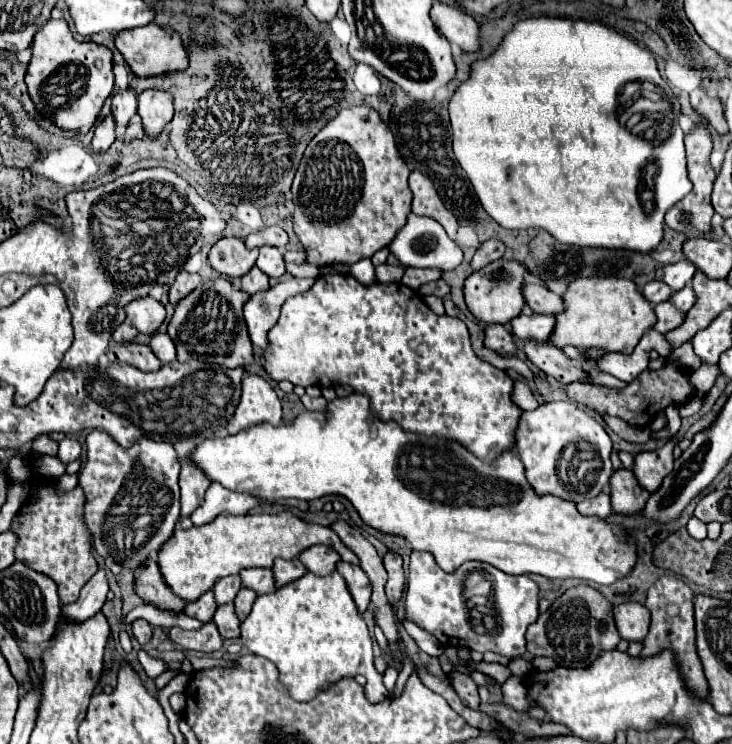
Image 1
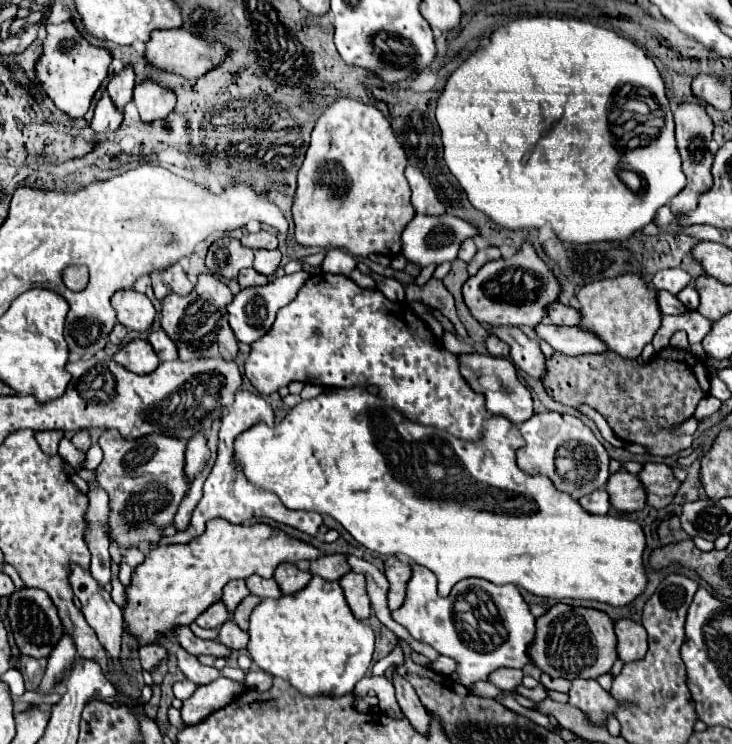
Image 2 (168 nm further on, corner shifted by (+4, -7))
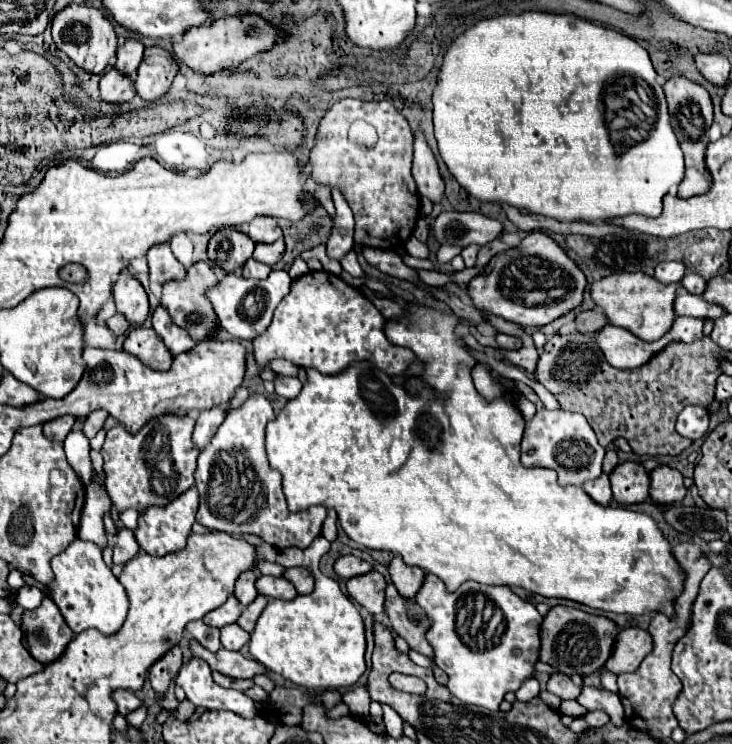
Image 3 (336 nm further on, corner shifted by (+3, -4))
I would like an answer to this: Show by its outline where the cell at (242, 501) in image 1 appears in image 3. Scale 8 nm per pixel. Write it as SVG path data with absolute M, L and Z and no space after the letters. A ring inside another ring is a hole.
M253 393L235 411L231 411L217 429L211 445L197 459L197 489L201 495L197 523L207 529L225 531L229 535L255 533L277 549L299 547L307 549L321 533L325 507L315 505L303 513L291 513L281 491L281 475L269 469L265 455L265 425L275 419L273 407L265 395Z

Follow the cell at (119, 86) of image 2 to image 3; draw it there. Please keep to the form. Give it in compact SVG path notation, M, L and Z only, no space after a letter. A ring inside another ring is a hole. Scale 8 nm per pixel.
M127 39L119 49L117 49L117 63L115 69L121 71L123 75L133 75L143 59L143 45L137 39Z

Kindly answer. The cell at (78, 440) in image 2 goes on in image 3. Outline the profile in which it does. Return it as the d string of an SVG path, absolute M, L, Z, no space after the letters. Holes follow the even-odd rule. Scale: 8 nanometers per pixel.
M93 411L93 413L87 417L85 425L83 425L85 437L87 437L87 439L93 439L93 437L97 435L97 431L103 427L103 421L105 421L105 419L107 419L107 413L105 413L105 411Z

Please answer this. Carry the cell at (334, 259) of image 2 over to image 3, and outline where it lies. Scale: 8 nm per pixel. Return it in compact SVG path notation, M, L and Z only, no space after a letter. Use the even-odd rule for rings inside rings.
M333 189L333 201L337 213L333 217L333 233L327 241L327 255L339 261L353 249L353 213L337 189Z

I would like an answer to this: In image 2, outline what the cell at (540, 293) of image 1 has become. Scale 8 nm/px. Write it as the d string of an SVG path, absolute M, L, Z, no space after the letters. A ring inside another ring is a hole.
M554 302L552 306L548 306L548 318L552 324L558 324L558 326L578 326L580 324L580 312L560 302Z

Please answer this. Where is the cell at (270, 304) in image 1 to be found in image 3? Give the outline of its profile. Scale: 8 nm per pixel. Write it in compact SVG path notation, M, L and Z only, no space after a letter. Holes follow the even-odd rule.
M271 271L269 277L263 281L245 279L245 277L237 277L233 273L229 273L227 277L223 277L217 283L217 287L207 291L209 301L215 307L219 327L227 329L237 339L255 339L257 335L261 335L271 325L273 311L279 305L279 301L289 293L291 281L293 279L289 277L287 271Z

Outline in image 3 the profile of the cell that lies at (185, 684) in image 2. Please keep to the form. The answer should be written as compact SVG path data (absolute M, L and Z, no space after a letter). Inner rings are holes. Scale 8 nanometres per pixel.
M197 657L179 669L175 683L183 687L191 703L205 709L229 709L243 717L253 717L261 711L261 703L253 701L245 693L217 685L211 677L211 667Z

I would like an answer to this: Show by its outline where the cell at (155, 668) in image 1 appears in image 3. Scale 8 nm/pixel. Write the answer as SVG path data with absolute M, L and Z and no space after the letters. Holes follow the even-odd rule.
M145 705L139 707L139 709L135 709L135 711L131 711L129 715L125 715L127 723L133 725L133 727L141 727L141 723L145 721L145 717L147 717L147 707Z

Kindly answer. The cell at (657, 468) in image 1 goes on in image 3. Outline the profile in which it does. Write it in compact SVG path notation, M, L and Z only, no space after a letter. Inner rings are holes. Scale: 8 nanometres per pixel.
M667 465L655 467L651 473L651 499L657 505L671 505L685 497L687 489L683 485L683 475L677 469L671 469Z

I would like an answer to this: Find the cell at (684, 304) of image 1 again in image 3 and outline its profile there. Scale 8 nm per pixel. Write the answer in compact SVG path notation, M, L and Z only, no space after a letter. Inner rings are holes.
M687 273L685 277L683 277L683 281L681 281L681 285L689 291L689 293L693 293L693 295L701 295L703 291L705 291L705 279L703 277L699 277L699 275L695 275L695 273Z

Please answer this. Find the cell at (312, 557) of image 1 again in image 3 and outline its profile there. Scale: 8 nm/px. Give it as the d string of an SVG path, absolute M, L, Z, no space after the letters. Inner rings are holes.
M343 555L335 561L333 569L341 579L351 579L355 575L363 575L363 573L371 571L371 565L359 557L355 557L355 555Z

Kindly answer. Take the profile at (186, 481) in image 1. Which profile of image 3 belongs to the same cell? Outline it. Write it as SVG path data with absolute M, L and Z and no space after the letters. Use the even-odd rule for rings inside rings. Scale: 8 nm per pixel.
M213 407L209 411L201 411L201 415L195 423L195 431L193 431L193 443L199 451L203 451L209 445L209 439L213 439L215 431L223 419L225 419L223 407Z

